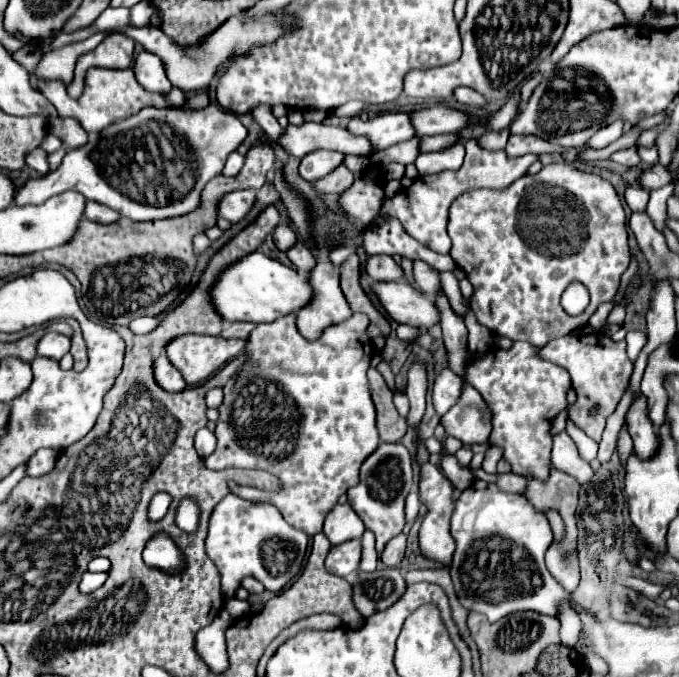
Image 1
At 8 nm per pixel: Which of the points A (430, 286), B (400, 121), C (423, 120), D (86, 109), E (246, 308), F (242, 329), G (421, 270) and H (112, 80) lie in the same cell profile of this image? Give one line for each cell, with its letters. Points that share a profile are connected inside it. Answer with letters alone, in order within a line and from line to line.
A G
B
C
D H
E
F

